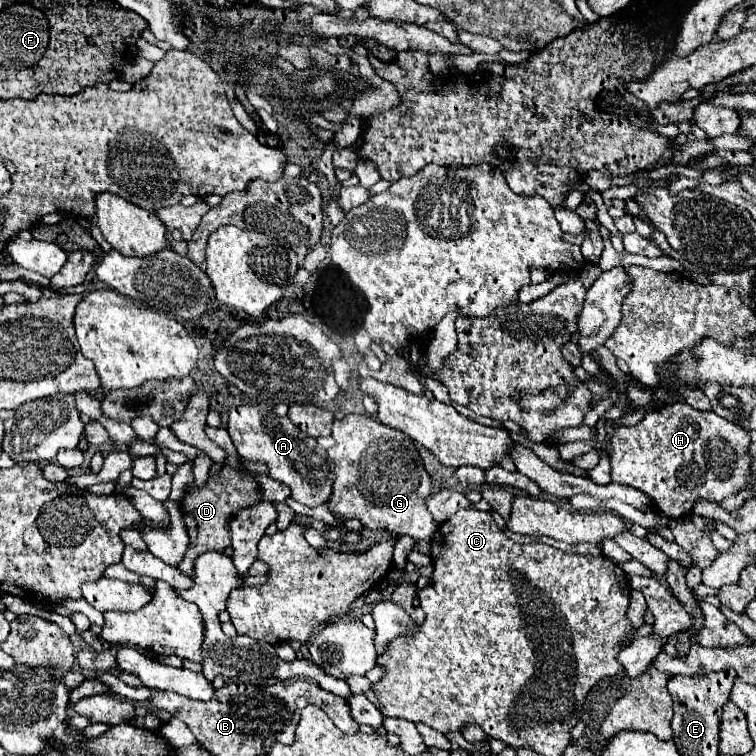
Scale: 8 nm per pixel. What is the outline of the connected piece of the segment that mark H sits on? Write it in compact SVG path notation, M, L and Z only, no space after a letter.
M684 402L648 412L636 426L618 426L610 444L612 482L640 488L652 496L656 510L668 518L690 514L696 498L712 498L714 502L722 502L726 496L736 494L750 482L748 432L716 416L714 412L694 410Z

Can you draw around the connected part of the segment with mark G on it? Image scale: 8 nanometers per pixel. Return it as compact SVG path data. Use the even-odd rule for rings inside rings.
M348 414L342 420L334 420L332 436L336 440L336 446L328 450L328 456L336 462L336 482L328 500L328 510L338 520L358 518L364 526L372 530L390 530L400 536L406 534L418 540L430 540L438 526L426 510L426 498L430 494L430 476L422 468L420 456L412 446L412 440L406 434L384 426L382 422L360 414Z

